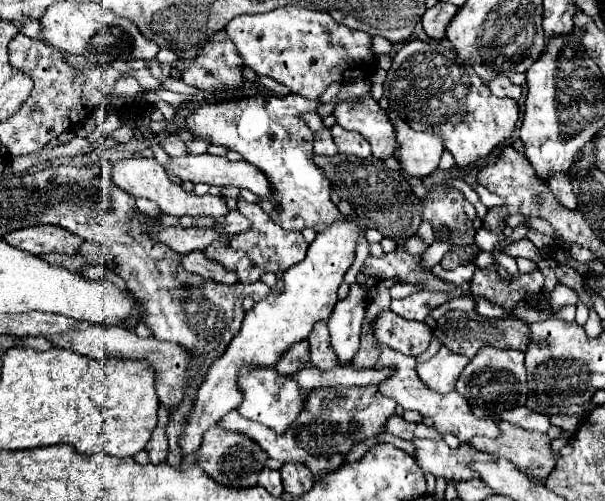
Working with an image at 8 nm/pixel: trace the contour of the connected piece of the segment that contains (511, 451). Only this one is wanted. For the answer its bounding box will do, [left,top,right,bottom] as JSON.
[471,417,555,479]

